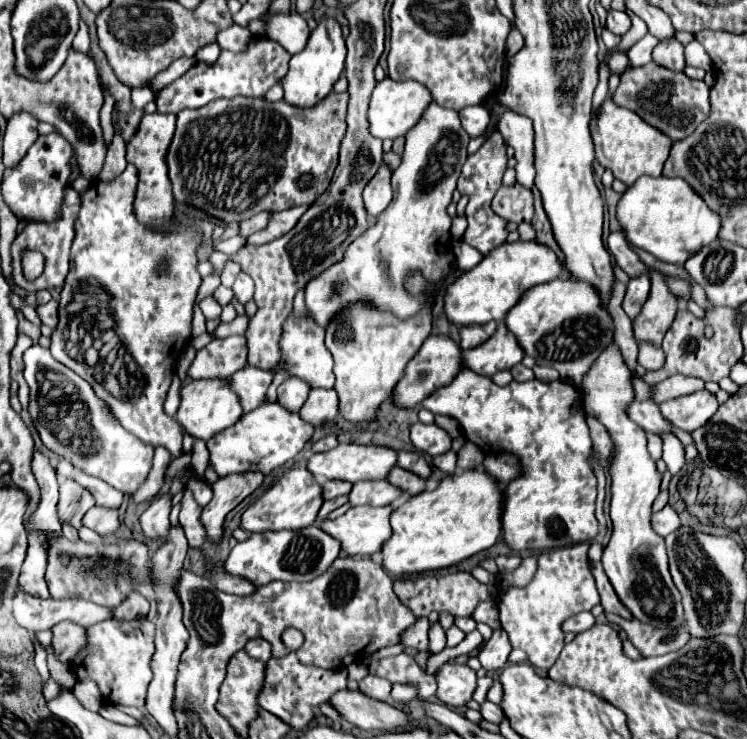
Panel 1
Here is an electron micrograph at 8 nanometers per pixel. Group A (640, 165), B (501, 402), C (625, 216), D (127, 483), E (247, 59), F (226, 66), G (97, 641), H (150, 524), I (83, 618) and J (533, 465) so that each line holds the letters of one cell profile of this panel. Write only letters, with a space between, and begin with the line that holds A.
A
B J
C
D
E F
G
H
I

